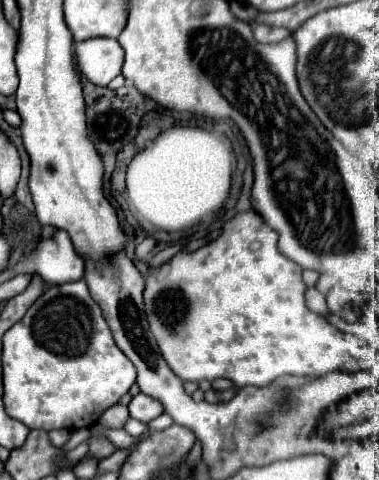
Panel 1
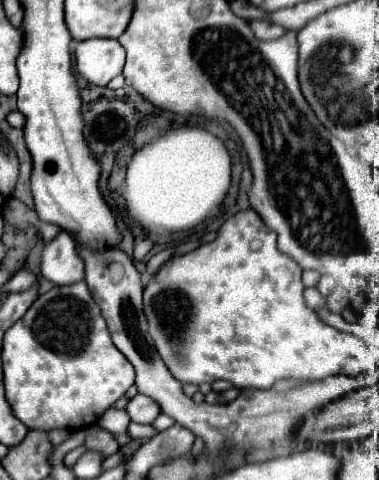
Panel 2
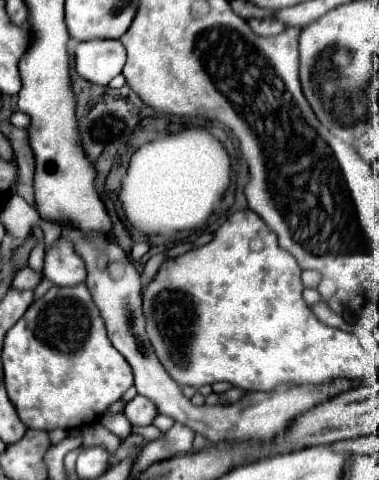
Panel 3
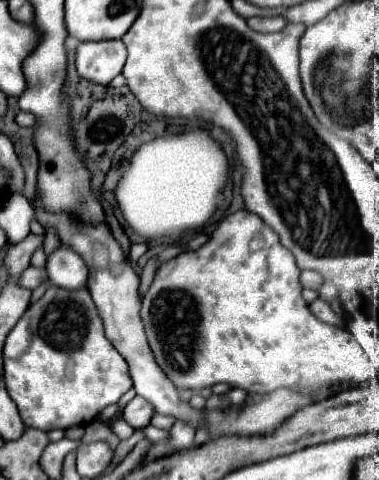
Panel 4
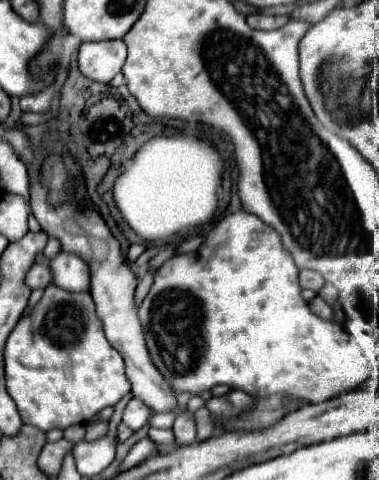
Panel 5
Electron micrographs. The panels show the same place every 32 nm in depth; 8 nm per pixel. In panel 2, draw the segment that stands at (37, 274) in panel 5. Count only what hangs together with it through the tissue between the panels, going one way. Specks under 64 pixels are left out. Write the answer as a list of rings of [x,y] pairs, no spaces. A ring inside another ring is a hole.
[[[22,268],[20,272],[16,272],[16,276],[4,284],[6,292],[24,292],[28,288],[32,288],[34,284],[38,284],[38,276],[34,272],[30,272],[28,268]]]

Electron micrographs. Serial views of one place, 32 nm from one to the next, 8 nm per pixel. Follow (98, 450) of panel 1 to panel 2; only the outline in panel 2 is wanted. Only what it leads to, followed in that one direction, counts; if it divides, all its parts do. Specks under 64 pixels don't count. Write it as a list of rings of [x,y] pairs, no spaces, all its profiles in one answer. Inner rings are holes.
[[[90,426],[88,430],[86,430],[86,446],[90,448],[90,450],[100,450],[100,452],[104,452],[106,456],[110,456],[110,454],[116,454],[118,452],[118,442],[116,442],[116,438],[114,438],[114,434],[110,434],[108,430],[104,430],[102,426]]]

